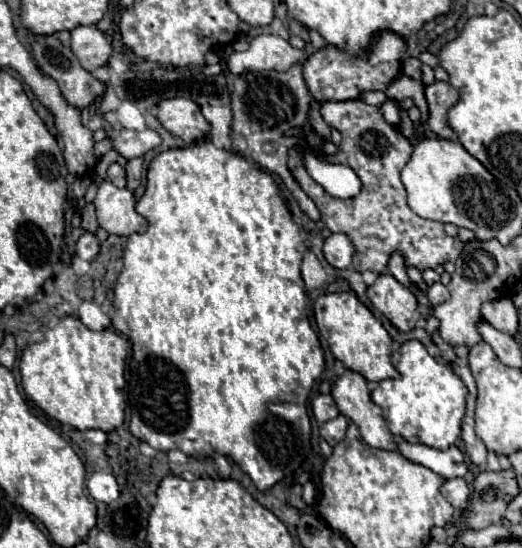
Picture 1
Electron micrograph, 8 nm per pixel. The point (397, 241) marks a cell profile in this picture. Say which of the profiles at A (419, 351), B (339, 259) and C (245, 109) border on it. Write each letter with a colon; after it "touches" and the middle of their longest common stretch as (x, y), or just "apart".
A: apart
B: touches (350, 244)
C: touches (300, 185)

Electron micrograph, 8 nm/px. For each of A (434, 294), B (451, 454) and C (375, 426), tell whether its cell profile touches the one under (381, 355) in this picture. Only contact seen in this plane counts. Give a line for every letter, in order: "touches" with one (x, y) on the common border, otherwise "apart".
A: apart
B: apart
C: touches (357, 373)

